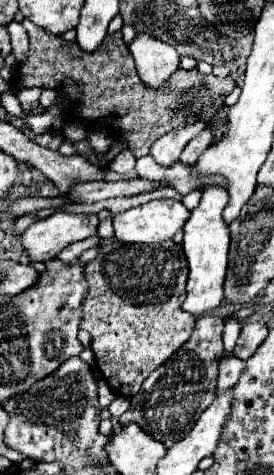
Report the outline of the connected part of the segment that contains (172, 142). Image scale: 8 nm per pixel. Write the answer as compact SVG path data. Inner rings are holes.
M194 122L190 126L182 126L178 130L170 130L170 134L164 134L162 138L158 138L152 144L150 154L154 156L154 160L162 166L172 166L174 162L178 162L180 152L184 150L184 146L206 128L204 122Z

